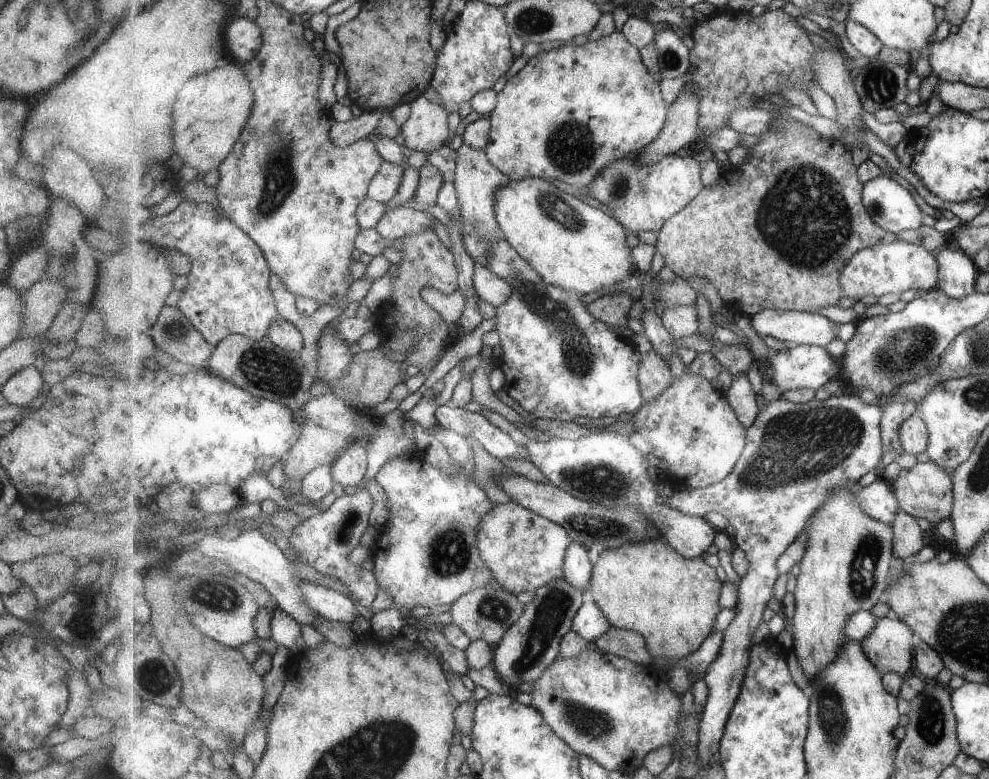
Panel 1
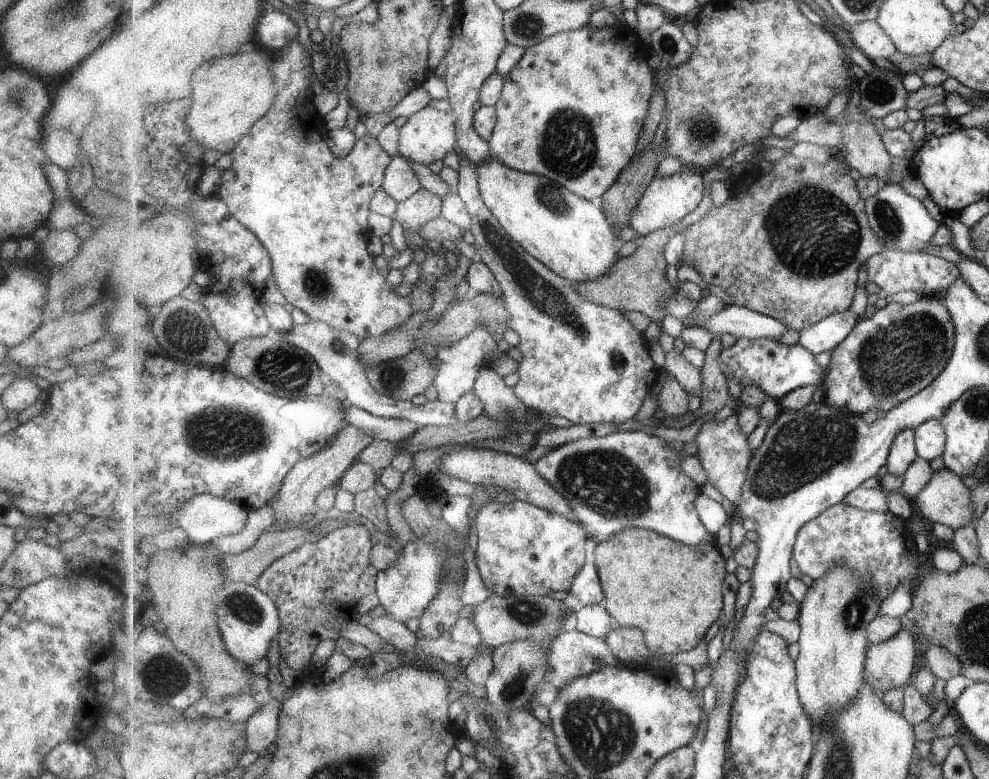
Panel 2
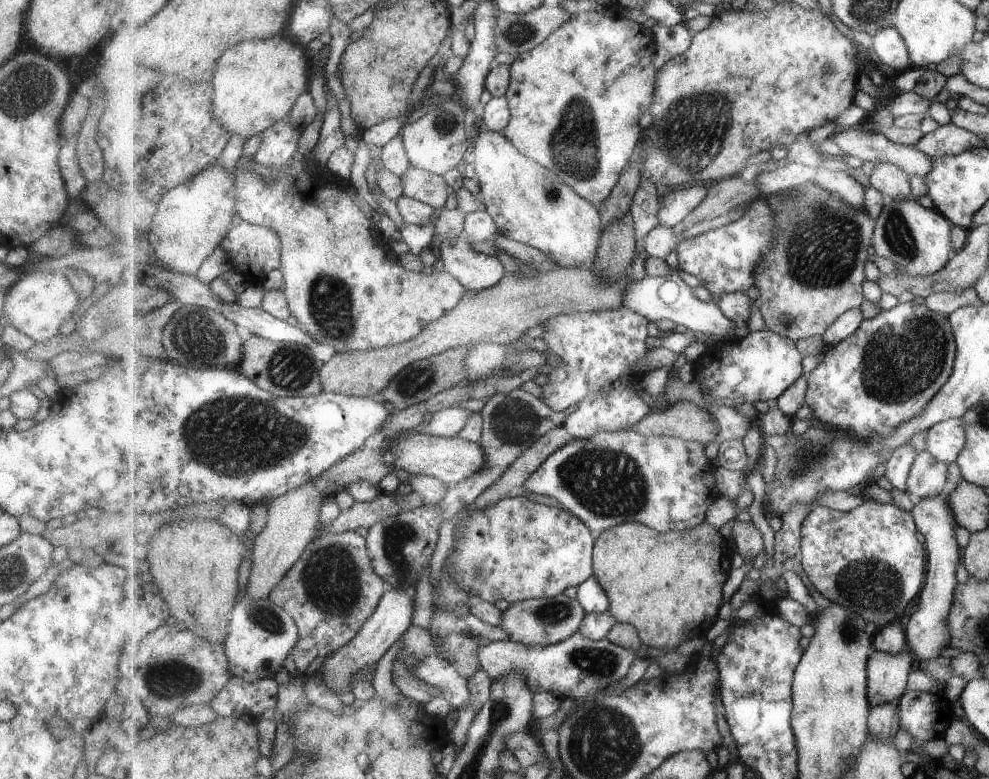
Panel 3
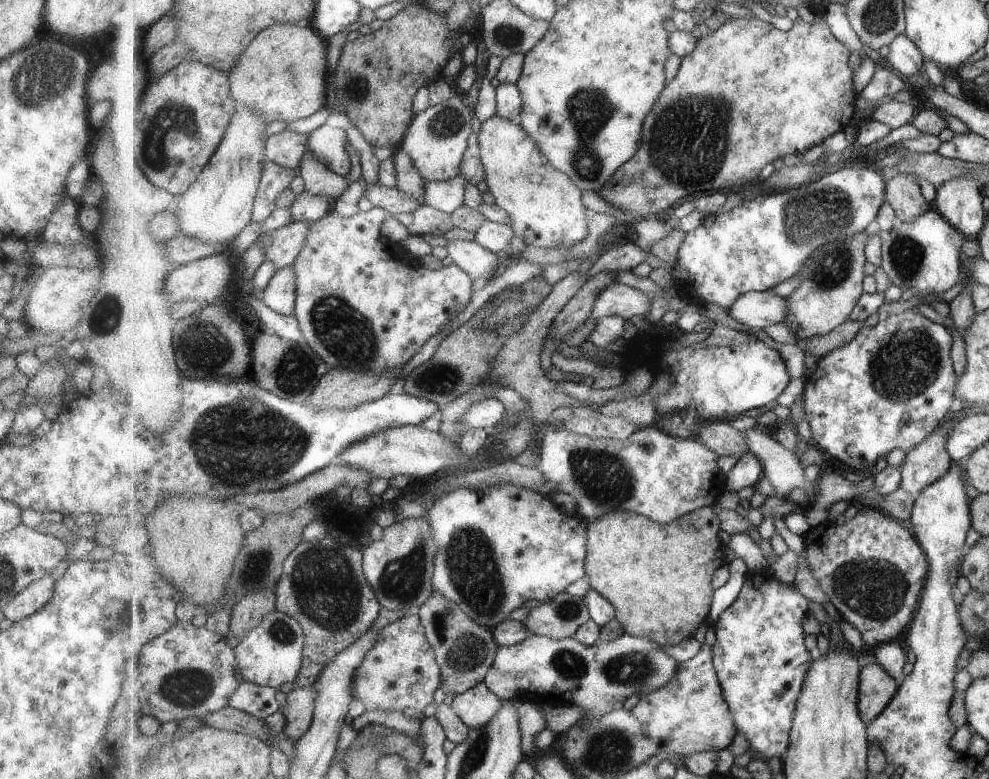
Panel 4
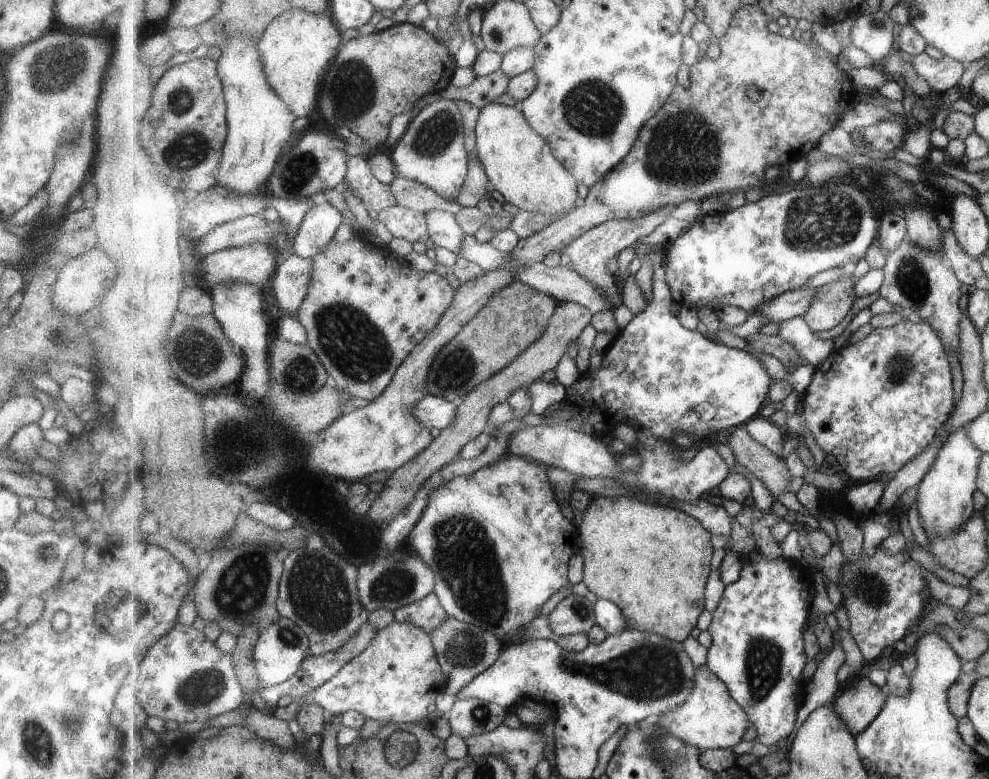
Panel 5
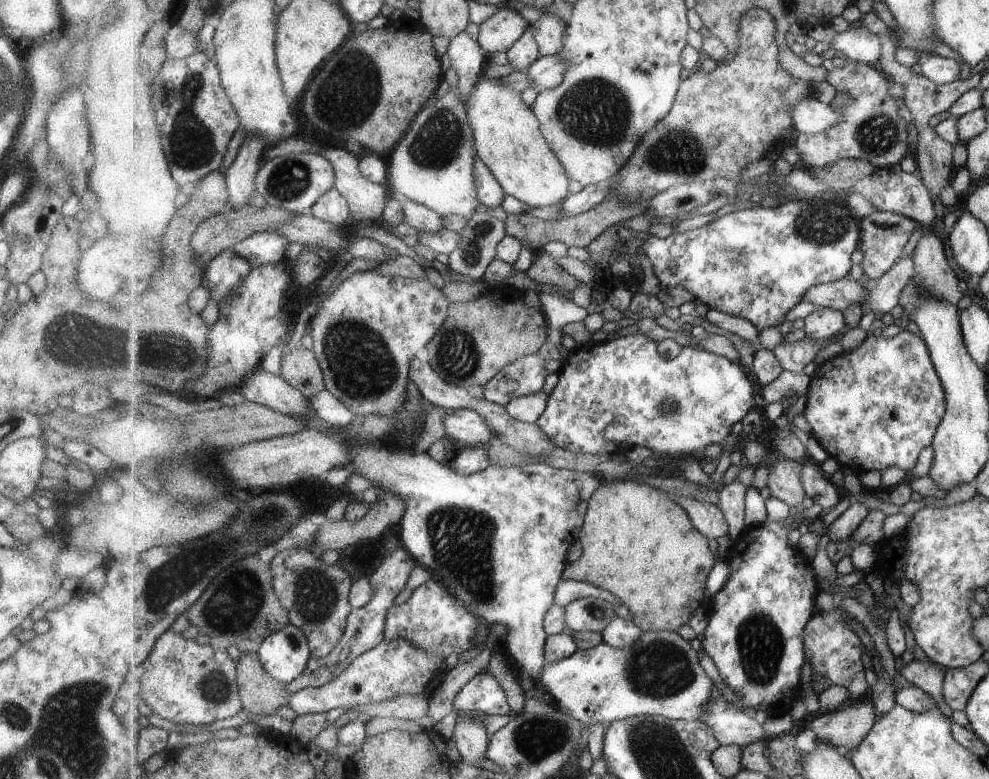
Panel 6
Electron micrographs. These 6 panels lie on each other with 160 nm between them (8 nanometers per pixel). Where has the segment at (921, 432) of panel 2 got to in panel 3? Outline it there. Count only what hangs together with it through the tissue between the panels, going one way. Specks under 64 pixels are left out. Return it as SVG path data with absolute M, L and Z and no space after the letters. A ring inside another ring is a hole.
M951 418L935 424L925 437L925 451L933 454L939 462L956 462L959 454L965 450L967 430L959 418Z

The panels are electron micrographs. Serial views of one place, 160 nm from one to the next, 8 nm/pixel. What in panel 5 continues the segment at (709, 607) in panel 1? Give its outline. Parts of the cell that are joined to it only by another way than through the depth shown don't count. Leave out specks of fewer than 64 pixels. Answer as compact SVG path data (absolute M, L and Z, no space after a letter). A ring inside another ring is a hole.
M594 497L582 513L579 547L583 556L583 582L599 599L614 602L623 610L631 628L660 634L683 643L705 610L705 586L711 576L713 534L685 511L635 497Z

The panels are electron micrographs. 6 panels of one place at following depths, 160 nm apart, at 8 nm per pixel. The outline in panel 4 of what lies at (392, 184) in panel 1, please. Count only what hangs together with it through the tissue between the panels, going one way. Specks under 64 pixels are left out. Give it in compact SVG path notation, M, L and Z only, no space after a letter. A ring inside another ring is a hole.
M459 175L450 181L427 181L425 204L446 213L455 212L465 202L467 180Z

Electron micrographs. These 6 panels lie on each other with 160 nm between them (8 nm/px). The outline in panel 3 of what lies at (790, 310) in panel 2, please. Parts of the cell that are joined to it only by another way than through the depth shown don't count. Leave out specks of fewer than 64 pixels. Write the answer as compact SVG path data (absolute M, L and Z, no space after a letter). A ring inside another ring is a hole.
M811 182L766 197L777 212L780 230L777 230L776 242L765 250L764 258L757 264L755 288L759 290L759 297L756 304L768 329L797 343L801 338L825 334L841 314L866 301L863 295L865 264L869 246L874 242L876 221L867 210L865 214L857 212L841 196Z

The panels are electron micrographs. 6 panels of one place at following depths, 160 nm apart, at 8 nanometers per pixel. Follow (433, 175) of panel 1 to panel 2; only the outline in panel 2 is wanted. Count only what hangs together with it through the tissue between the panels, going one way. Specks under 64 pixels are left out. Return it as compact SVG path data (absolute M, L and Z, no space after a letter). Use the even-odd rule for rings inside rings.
M421 189L417 194L398 204L396 218L399 219L406 232L419 232L432 220L442 214L444 200L427 189Z

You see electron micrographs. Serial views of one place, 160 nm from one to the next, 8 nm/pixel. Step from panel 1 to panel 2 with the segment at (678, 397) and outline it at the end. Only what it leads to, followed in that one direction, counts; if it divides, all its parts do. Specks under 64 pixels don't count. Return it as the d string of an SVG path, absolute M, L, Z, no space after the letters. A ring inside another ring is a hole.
M733 412L721 424L714 422L712 417L701 427L694 441L697 442L697 458L705 470L707 482L713 484L735 507L741 502L744 484L748 480L748 470L752 461L749 440L741 430L738 414Z

